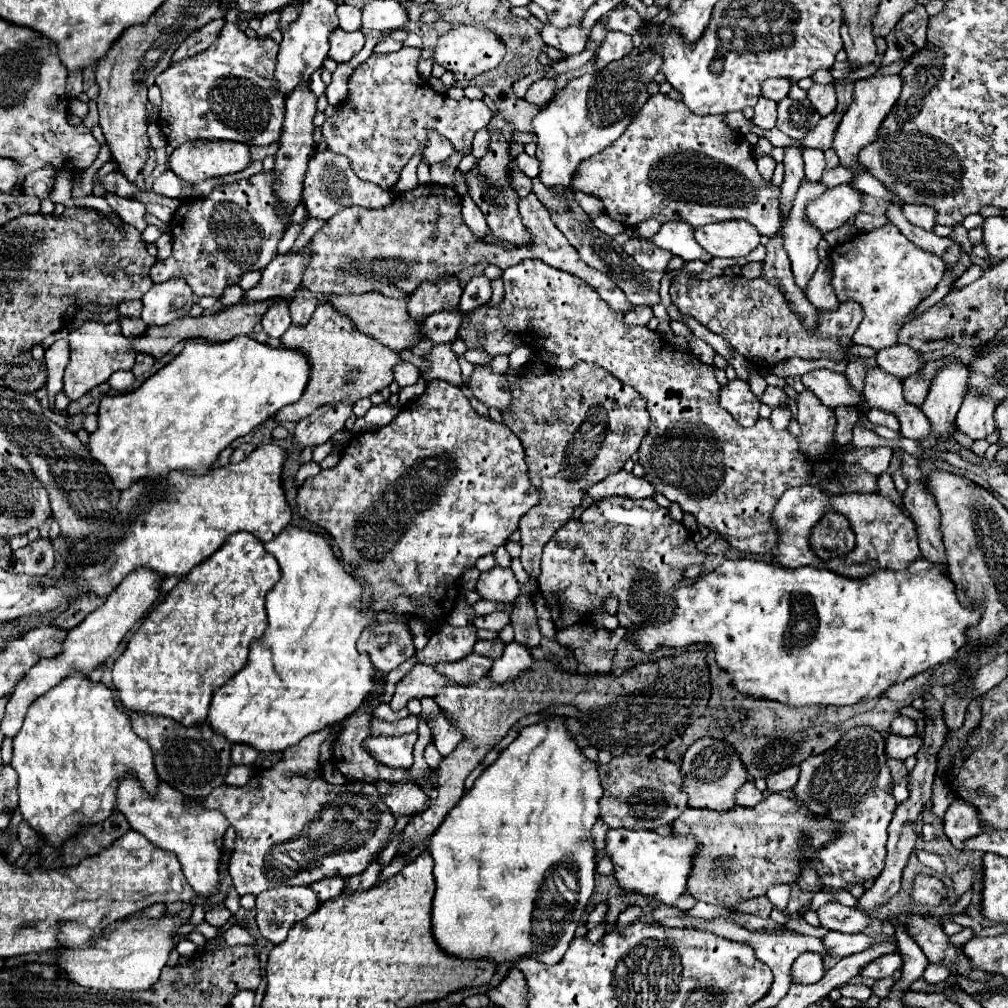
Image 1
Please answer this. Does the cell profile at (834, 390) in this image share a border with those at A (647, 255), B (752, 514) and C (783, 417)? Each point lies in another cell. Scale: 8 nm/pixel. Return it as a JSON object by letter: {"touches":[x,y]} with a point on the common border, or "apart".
{"A":"apart","B":{"touches":[818,398]},"C":"apart"}

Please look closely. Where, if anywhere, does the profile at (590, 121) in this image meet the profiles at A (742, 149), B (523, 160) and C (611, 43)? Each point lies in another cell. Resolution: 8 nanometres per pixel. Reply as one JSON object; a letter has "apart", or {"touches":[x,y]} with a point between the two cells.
{"A":{"touches":[610,144]},"B":{"touches":[539,164]},"C":{"touches":[614,60]}}

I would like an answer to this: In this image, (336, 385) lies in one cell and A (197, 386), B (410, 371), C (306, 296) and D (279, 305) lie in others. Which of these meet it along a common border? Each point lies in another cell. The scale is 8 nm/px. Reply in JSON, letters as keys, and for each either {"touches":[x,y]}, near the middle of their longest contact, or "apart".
{"A":{"touches":[308,380]},"B":{"touches":[393,369]},"C":{"touches":[309,319]},"D":{"touches":[285,331]}}

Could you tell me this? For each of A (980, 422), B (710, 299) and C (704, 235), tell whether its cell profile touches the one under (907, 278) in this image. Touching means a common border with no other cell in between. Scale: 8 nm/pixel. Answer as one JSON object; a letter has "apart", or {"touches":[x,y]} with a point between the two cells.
{"A":"apart","B":{"touches":[862,316]},"C":"apart"}

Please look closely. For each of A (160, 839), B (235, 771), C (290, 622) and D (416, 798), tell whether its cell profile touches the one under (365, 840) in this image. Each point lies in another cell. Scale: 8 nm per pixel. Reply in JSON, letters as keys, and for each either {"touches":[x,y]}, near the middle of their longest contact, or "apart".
{"A":{"touches":[216,809]},"B":{"touches":[241,785]},"C":{"touches":[306,736]},"D":{"touches":[386,803]}}

